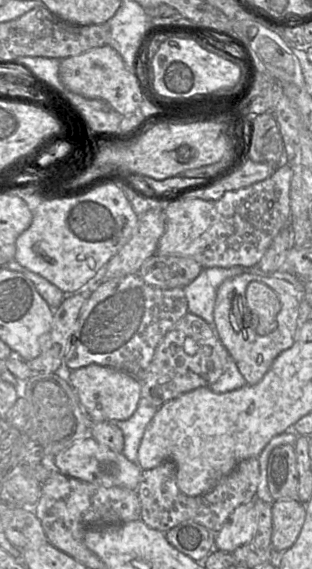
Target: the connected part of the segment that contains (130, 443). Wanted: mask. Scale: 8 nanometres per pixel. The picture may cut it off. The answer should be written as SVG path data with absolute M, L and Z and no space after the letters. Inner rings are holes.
M139 402L134 413L126 420L112 421L119 427L124 437L122 453L131 462L139 464L138 449L145 429L157 412L158 407Z

